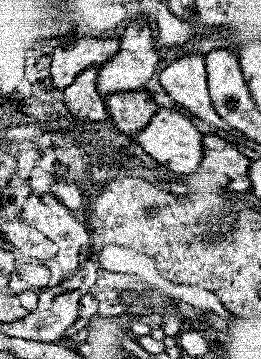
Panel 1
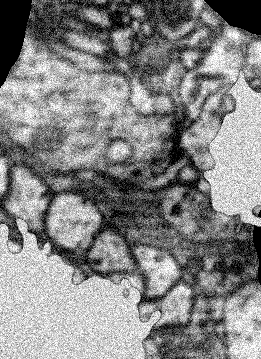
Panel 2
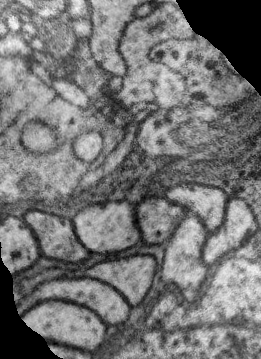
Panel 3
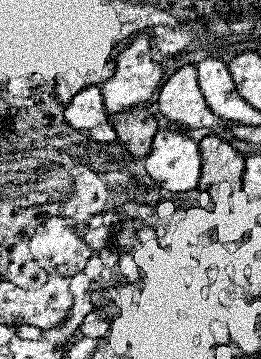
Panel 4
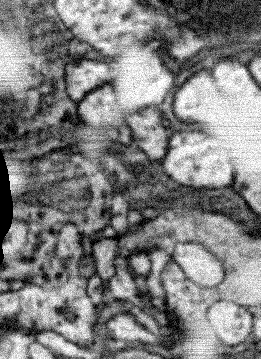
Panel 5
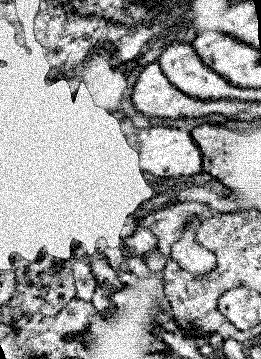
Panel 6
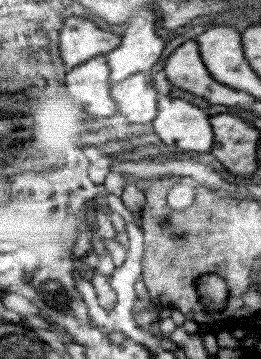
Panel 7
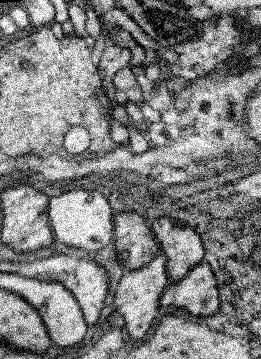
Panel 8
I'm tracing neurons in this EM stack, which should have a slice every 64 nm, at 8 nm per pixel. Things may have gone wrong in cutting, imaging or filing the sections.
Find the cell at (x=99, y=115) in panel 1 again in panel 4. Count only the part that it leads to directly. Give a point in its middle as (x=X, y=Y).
(x=87, y=113)

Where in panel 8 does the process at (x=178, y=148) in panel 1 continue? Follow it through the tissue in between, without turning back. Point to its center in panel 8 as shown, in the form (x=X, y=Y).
(x=84, y=218)

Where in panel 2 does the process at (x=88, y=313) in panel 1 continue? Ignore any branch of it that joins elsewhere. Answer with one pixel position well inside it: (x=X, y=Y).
(x=191, y=58)

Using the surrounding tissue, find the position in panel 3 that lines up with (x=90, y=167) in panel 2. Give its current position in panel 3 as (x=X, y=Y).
(x=80, y=176)

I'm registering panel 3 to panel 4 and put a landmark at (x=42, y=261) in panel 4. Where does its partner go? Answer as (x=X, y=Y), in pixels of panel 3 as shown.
(x=163, y=71)

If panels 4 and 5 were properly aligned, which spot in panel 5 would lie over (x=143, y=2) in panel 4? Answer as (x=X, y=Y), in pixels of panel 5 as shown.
(x=149, y=9)

